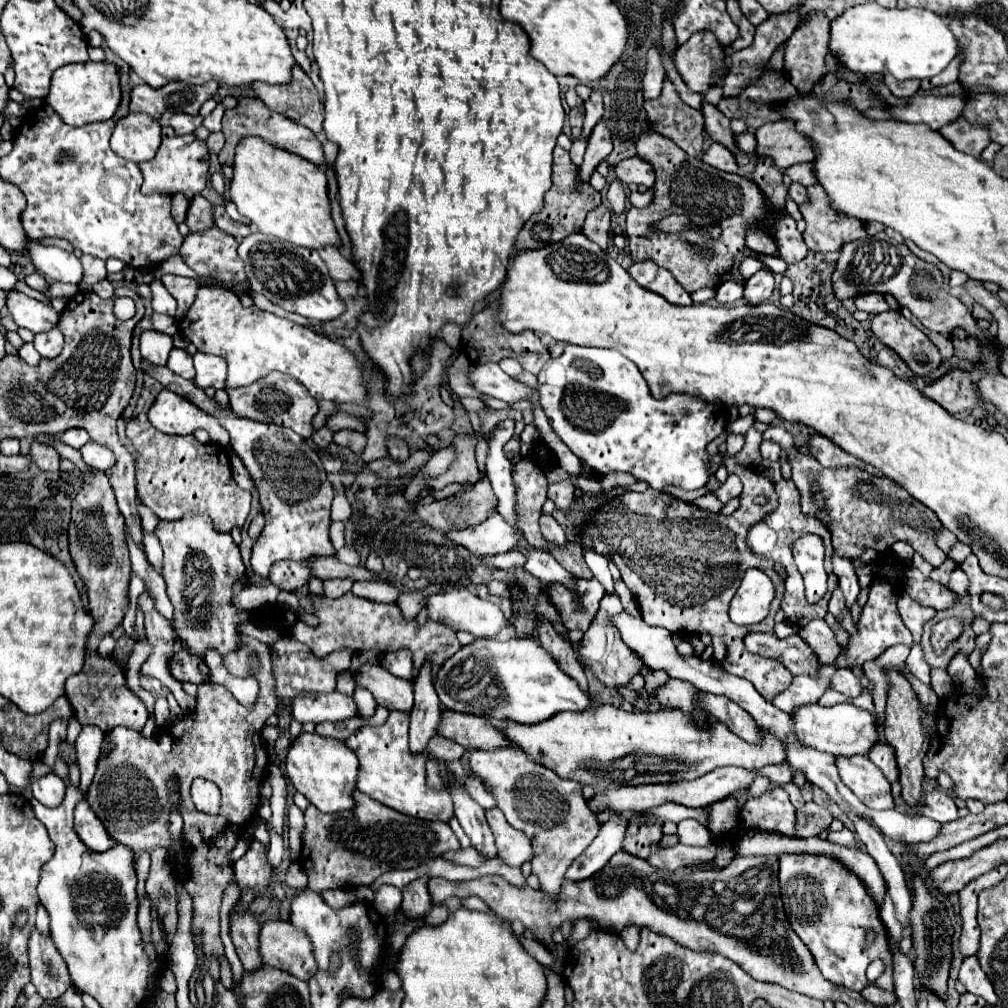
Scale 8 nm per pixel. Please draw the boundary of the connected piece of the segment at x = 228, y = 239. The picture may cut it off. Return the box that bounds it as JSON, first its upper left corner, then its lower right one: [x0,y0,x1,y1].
[180,227,246,283]

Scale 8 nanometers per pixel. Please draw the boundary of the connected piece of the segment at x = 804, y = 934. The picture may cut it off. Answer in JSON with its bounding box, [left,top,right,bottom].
[778,853,894,991]

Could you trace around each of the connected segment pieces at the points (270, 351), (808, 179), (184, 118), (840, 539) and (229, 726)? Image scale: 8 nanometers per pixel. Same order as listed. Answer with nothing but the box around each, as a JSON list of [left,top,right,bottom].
[[180,285,368,405],[784,163,818,187],[160,111,202,135],[790,455,946,567],[86,637,276,977]]

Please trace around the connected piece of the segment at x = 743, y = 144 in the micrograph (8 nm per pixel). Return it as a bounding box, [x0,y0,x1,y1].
[736,133,756,155]

